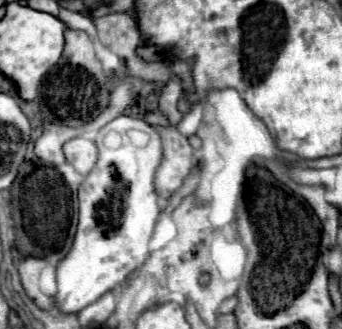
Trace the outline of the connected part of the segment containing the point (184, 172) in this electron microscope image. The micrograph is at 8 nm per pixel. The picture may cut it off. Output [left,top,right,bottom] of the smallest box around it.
[154,125,192,199]

